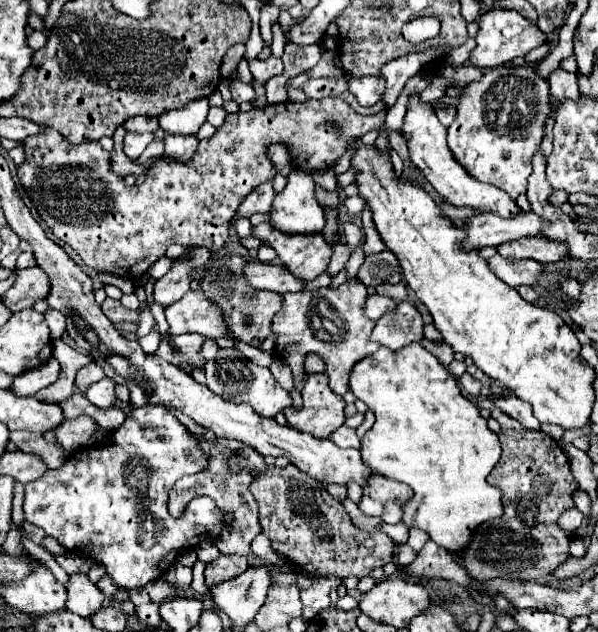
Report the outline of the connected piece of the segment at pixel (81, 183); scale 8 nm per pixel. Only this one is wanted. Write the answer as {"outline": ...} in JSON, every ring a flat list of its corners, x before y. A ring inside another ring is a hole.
{"outline":[[325,97,325,99,319,99,319,101,317,101,317,99,307,99,305,103,291,103,291,101,287,101,287,103,279,103,279,105,267,105,267,107,259,109,259,111,253,109,253,111,247,111,247,113,233,113,233,115,227,115,227,117,225,117,225,123,217,129,217,133,215,133,213,137,199,141,199,147,197,147,197,151,193,153,191,161,181,163,181,161,175,161,175,159,163,155,163,157,159,157,159,159,149,167,149,171,147,171,147,175,145,175,145,181,139,183,139,185,135,185,135,187,125,185,123,177,119,177,119,175,111,169,109,151,105,151,99,143,93,141,93,143,73,145,73,143,69,143,63,135,55,133,55,129,49,127,49,129,45,129,45,131,39,133,39,135,27,137,27,141,25,141,25,161,17,167,17,177,21,179,23,189,27,191,31,203,35,205,37,213,39,213,41,219,47,223,47,227,53,231,53,235,55,235,57,239,61,239,63,243,67,243,75,253,79,253,85,265,89,265,89,267,95,269,95,271,105,271,105,273,111,273,111,275,117,275,117,277,125,277,125,279,133,277,133,279,137,279,137,277,141,277,143,273,147,273,147,269,149,269,159,257,165,255,165,249,167,249,167,245,171,245,171,243,177,243,177,245,183,245,183,247,207,247,209,251,219,251,219,249,225,245,225,241,227,241,227,237,229,237,229,223,231,223,231,219,235,217,237,207,243,203,243,197,247,197,247,193,251,193,251,189,255,189,255,185,261,185,263,181,269,181,269,179,273,179,273,177,277,175,275,167,273,167,271,161,267,159,267,147,269,147,269,145,273,145,273,143,283,143,283,145,287,145,289,151,291,151,291,155,293,155,293,159,295,159,295,167,299,167,299,169,303,169,303,171,329,169,329,167,333,167,335,161,345,153,347,143,349,143,351,139,359,139,359,137,363,137,367,131,379,129,381,123,383,123,383,115,385,115,383,111,379,111,377,115,359,115,359,113,355,113,343,99,337,99,337,97]]}

